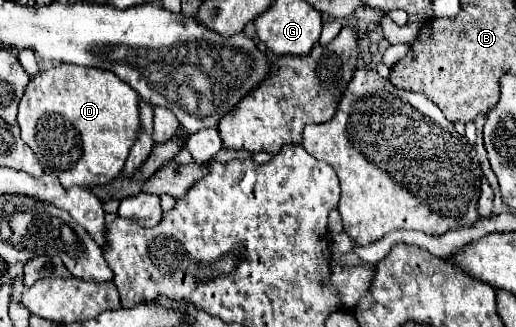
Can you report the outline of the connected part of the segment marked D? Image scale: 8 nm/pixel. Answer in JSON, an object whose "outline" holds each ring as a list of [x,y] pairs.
{"outline":[[[59,63],[51,69],[39,71],[29,81],[23,99],[19,103],[17,123],[21,127],[21,139],[33,149],[43,171],[55,173],[61,185],[69,189],[69,187],[105,185],[123,171],[129,149],[133,147],[141,131],[139,113],[141,107],[139,107],[137,91],[133,91],[125,81],[121,81],[111,71]]]}

